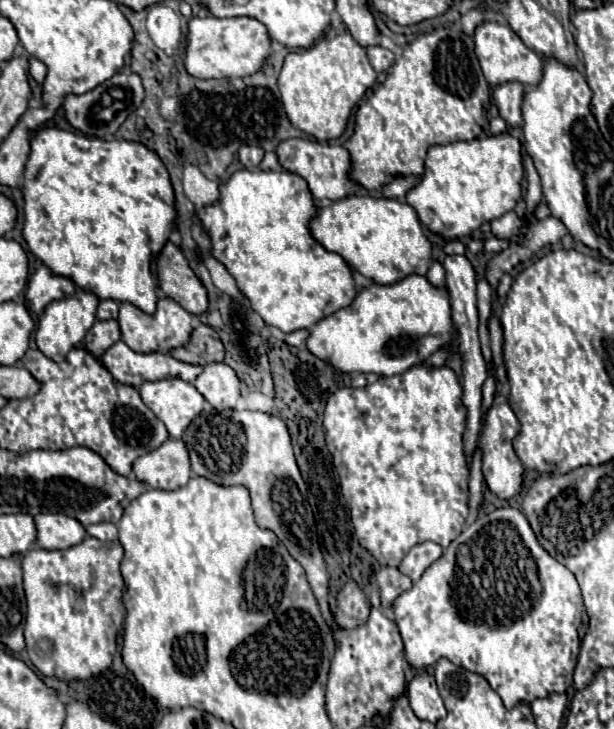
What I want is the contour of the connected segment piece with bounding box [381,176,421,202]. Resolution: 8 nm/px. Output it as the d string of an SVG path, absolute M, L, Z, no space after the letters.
M397 176L397 180L391 180L389 184L385 184L385 188L381 188L381 196L405 202L405 194L409 192L409 188L413 188L413 184L417 184L417 180L421 180L421 176Z

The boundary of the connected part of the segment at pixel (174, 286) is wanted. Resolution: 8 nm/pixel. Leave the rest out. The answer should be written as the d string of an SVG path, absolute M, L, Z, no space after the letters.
M167 242L167 246L157 258L157 266L161 294L179 302L189 314L201 316L209 310L205 286L189 268L183 252L175 244Z

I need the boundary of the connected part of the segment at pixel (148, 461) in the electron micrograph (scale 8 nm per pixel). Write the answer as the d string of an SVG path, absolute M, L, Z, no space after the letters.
M169 438L161 448L137 458L133 472L137 480L151 488L177 490L185 486L191 478L191 464L185 442Z

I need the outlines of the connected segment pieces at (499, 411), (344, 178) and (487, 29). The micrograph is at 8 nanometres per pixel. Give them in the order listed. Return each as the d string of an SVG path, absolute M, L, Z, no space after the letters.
M495 396L493 406L487 412L483 436L481 436L481 450L483 450L483 476L493 494L497 494L503 500L509 500L517 496L523 488L523 464L517 458L513 450L513 438L519 432L519 422L509 406L509 402L503 396Z
M293 138L293 140L285 140L277 146L277 156L279 156L279 162L285 170L295 172L307 180L309 190L313 192L313 196L317 200L321 200L321 198L341 200L341 198L347 198L351 194L361 192L361 186L353 184L353 180L349 180L349 168L353 164L349 160L349 152L345 146L319 144L319 142L311 142L311 140Z
M483 22L475 30L475 52L489 86L499 86L505 82L521 82L523 86L537 86L541 82L543 76L541 56L535 54L531 48L527 48L523 40L507 24Z

